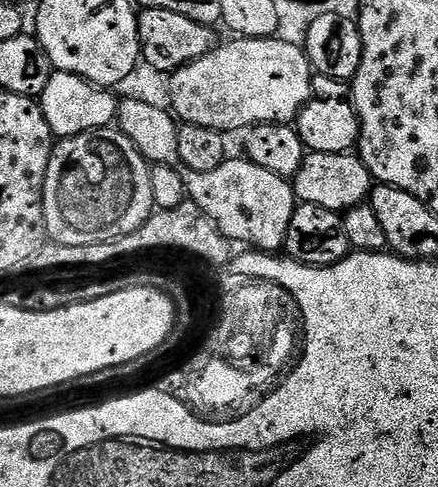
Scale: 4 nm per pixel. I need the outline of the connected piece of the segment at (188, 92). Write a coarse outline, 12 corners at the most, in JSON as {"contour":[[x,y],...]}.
{"contour":[[218,44],[168,78],[184,124],[288,125],[314,96],[300,44]]}

